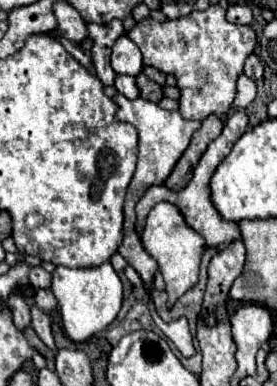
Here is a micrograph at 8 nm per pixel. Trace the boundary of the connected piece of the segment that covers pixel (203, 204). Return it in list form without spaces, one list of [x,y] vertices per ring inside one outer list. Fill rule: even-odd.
[[[235,111],[235,113],[225,121],[223,133],[207,147],[207,151],[203,153],[201,161],[197,163],[195,171],[193,171],[191,181],[189,181],[181,191],[173,191],[173,189],[169,189],[169,187],[165,187],[165,185],[153,185],[153,187],[149,187],[147,193],[139,199],[139,203],[137,203],[137,207],[135,207],[135,211],[137,211],[137,231],[141,233],[141,229],[143,229],[143,225],[145,225],[145,219],[147,219],[147,215],[149,215],[149,211],[153,209],[155,203],[159,203],[159,201],[169,201],[169,203],[177,205],[177,207],[181,209],[181,213],[185,215],[185,221],[187,221],[197,233],[201,233],[201,235],[205,237],[205,245],[207,245],[207,247],[229,245],[231,241],[239,239],[239,237],[241,237],[239,225],[237,225],[235,221],[223,219],[221,213],[215,209],[215,205],[213,205],[213,201],[211,201],[209,181],[211,181],[217,165],[229,155],[229,151],[233,149],[233,145],[237,143],[237,139],[247,131],[247,127],[249,127],[249,117],[247,117],[247,113],[245,113],[245,111]]]

